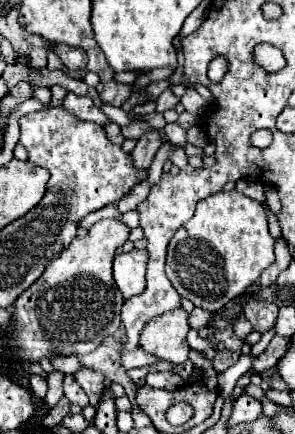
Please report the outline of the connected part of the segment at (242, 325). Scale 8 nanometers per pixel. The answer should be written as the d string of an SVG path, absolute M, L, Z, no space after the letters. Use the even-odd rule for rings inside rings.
M242 315L236 323L234 323L234 333L236 333L236 337L240 339L240 341L246 341L246 337L252 333L254 329L252 329L252 323Z

